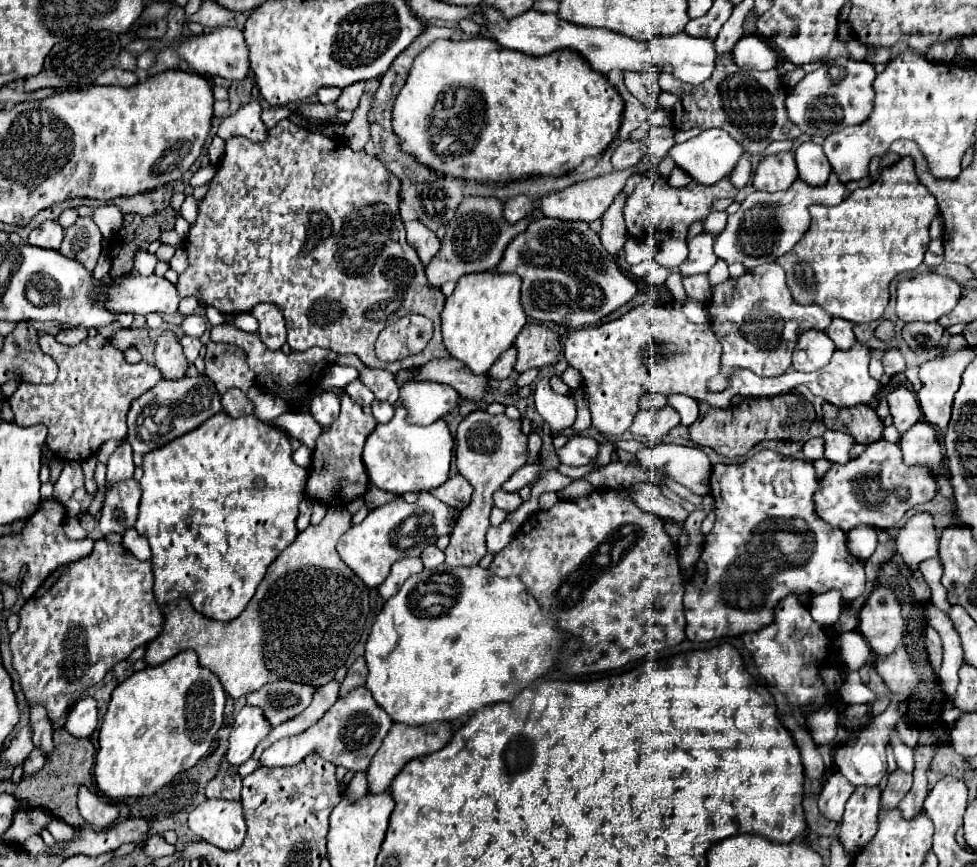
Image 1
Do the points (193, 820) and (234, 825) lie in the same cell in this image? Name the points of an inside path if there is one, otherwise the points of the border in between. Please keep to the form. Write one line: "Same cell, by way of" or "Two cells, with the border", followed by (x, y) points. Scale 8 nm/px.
Same cell, by way of (212, 822), (236, 821)

